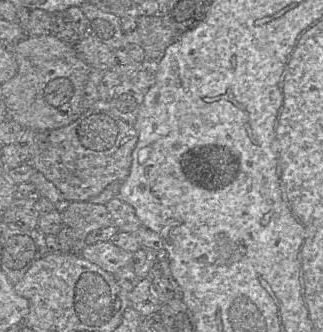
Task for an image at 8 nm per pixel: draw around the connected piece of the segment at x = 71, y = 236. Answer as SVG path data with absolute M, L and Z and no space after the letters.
M70 202L61 212L61 228L56 235L61 253L80 254L86 237L94 231L112 225L106 205Z

